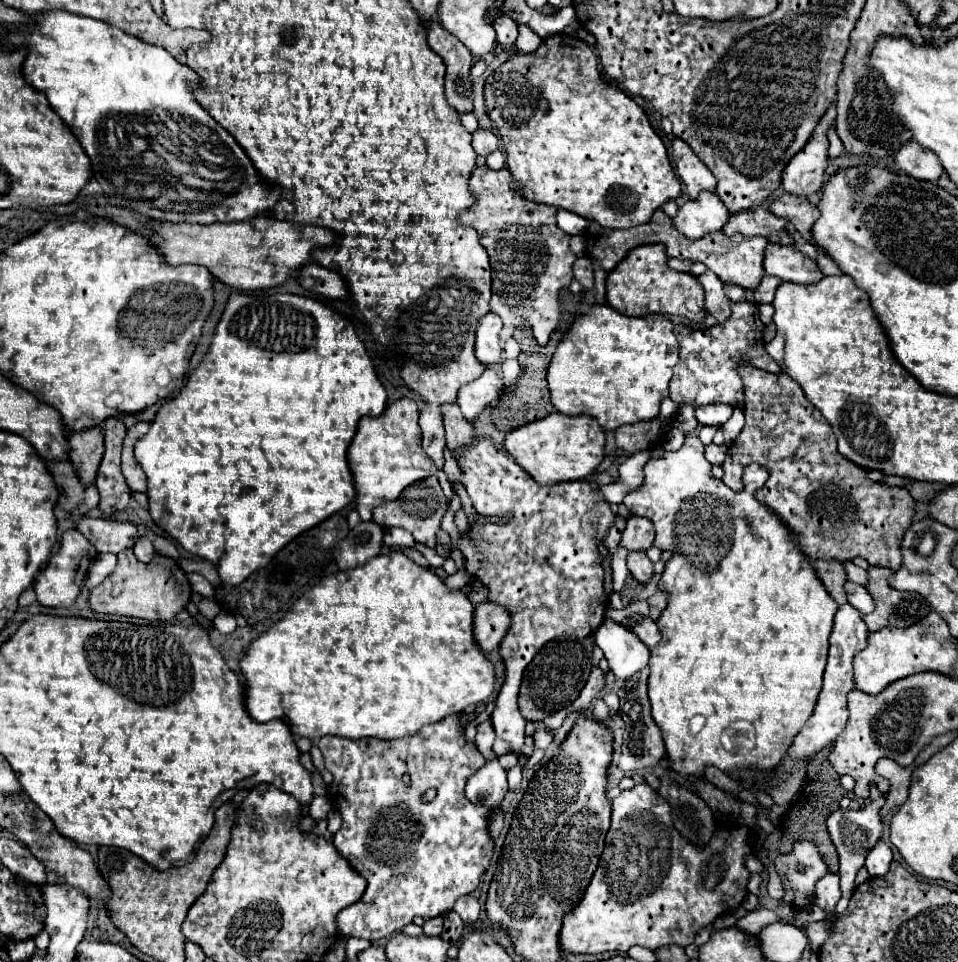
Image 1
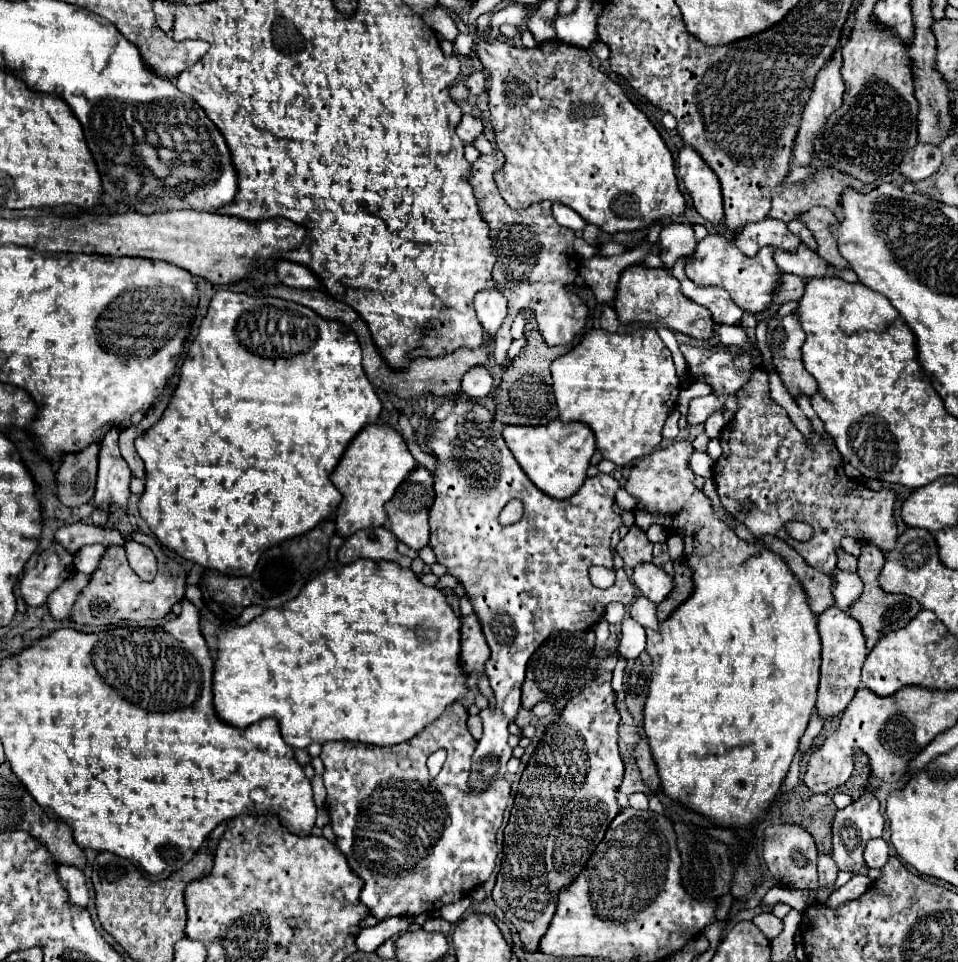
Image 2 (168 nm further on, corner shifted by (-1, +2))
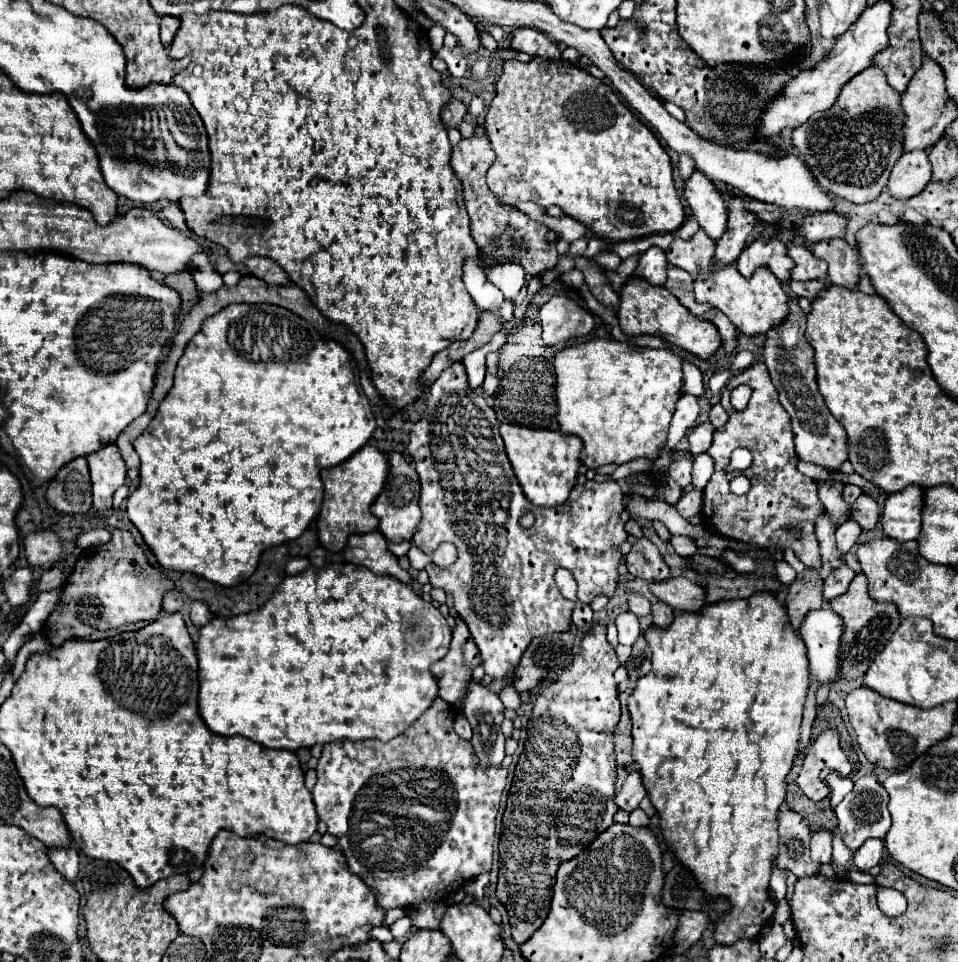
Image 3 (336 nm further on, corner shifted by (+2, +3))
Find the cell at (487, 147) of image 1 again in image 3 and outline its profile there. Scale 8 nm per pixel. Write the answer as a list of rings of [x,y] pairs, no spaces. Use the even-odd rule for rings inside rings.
[[[453,99],[453,101],[443,109],[443,113],[441,113],[445,125],[447,125],[447,127],[453,127],[453,129],[457,129],[457,127],[463,123],[465,115],[467,115],[467,107],[465,107],[461,101],[457,101],[457,99]]]

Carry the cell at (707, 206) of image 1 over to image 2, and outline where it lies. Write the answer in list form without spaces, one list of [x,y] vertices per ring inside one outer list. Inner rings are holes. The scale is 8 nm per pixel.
[[[668,224],[660,232],[660,260],[664,268],[672,268],[678,258],[686,258],[694,252],[696,240],[690,224]]]

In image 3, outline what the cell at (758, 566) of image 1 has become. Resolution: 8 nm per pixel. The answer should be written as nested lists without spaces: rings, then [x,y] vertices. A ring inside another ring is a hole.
[[[773,591],[753,593],[749,599],[725,599],[711,605],[705,605],[695,613],[679,613],[675,611],[675,619],[667,629],[651,625],[645,631],[645,641],[651,647],[651,663],[653,669],[637,681],[633,695],[629,697],[629,713],[633,721],[633,757],[643,775],[643,785],[651,797],[653,807],[661,817],[661,829],[675,851],[675,857],[693,871],[701,887],[711,897],[727,897],[731,901],[731,911],[721,917],[715,925],[715,941],[723,945],[731,945],[741,937],[757,939],[757,933],[763,925],[767,925],[773,917],[775,903],[769,899],[769,877],[771,863],[777,855],[777,811],[785,801],[785,777],[791,771],[793,759],[797,755],[799,727],[803,717],[803,705],[809,689],[809,665],[807,665],[807,649],[799,633],[791,627],[785,603],[777,599]]]

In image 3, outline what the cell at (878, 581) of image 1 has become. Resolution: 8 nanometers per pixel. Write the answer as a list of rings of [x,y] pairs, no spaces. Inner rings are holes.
[[[863,571],[855,575],[847,593],[829,601],[829,607],[845,621],[843,647],[841,647],[841,659],[843,659],[841,679],[857,679],[865,673],[865,669],[871,665],[873,657],[885,647],[889,637],[901,625],[901,613],[897,611],[895,603],[877,603],[869,597],[867,577],[865,577]]]

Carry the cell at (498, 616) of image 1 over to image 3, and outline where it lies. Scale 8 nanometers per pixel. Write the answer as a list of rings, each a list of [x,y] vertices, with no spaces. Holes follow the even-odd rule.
[[[457,619],[453,629],[453,639],[447,655],[433,663],[433,675],[441,685],[441,699],[451,705],[461,705],[467,695],[467,683],[471,681],[471,671],[481,665],[479,649],[469,633],[463,619]]]

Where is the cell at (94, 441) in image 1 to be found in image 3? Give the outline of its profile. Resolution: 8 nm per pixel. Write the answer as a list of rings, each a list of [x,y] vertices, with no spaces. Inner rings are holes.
[[[77,457],[59,469],[49,481],[47,501],[61,513],[81,515],[91,509],[91,479],[85,457]]]

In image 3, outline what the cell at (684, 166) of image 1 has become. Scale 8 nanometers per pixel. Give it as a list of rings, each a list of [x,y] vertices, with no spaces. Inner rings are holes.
[[[693,171],[683,183],[683,195],[699,227],[715,241],[727,229],[727,209],[719,187],[701,171]]]

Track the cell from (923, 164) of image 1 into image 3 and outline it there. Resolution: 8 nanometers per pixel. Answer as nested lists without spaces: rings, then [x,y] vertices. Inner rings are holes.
[[[907,151],[901,155],[891,171],[887,191],[897,199],[917,195],[931,179],[931,165],[927,151]]]

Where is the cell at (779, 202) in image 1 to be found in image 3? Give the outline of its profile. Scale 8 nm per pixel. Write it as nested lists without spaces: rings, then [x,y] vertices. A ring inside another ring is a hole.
[[[827,239],[819,241],[813,247],[813,255],[827,261],[829,281],[833,285],[855,289],[861,273],[857,251],[845,239]]]

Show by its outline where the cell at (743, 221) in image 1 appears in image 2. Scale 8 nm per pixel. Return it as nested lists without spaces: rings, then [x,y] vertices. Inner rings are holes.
[[[766,218],[762,222],[744,226],[744,230],[736,234],[736,246],[744,256],[756,256],[756,252],[764,246],[772,246],[784,252],[796,252],[796,248],[800,246],[800,238],[796,238],[796,234],[792,234],[782,220]]]

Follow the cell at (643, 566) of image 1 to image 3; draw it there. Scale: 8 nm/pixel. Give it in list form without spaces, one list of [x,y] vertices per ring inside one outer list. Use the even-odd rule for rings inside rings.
[[[669,577],[665,581],[651,583],[651,593],[657,601],[663,601],[679,611],[697,611],[705,605],[703,589],[685,577]]]

